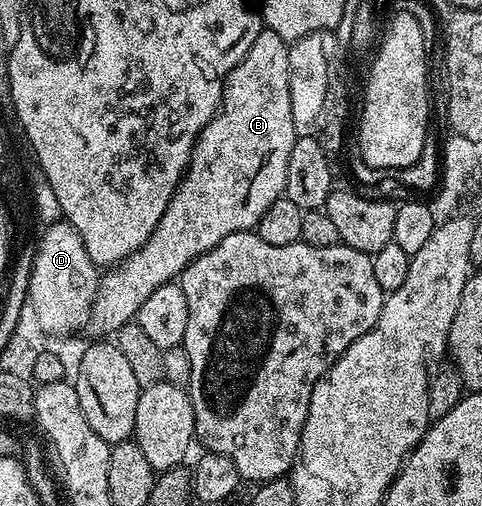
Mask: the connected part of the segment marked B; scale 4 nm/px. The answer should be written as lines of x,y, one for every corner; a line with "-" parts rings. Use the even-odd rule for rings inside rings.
261,30
258,38
254,38
254,46
246,50
242,62
228,72
220,110
201,130
192,148
192,160
176,193
170,198
170,206
166,206
166,214
162,214
158,226
154,226
154,234
150,234
150,238
134,254
127,256
123,264
107,269
99,277
90,317
90,328
94,331
112,334
129,323
142,302
146,302
146,298
150,298
158,286
173,283
186,270
186,266
190,266
190,262
206,254
206,250
218,246
222,238
255,229
262,214
266,214
272,203
284,195
286,166
290,166
290,150
294,150
297,138
294,118
290,115
288,45
289,41
283,40
278,34

